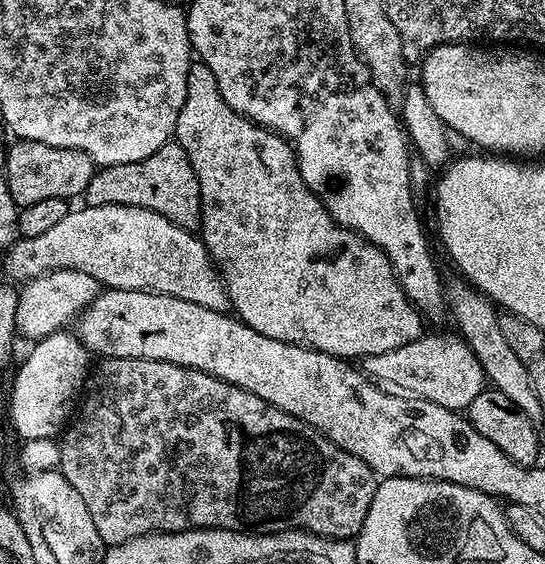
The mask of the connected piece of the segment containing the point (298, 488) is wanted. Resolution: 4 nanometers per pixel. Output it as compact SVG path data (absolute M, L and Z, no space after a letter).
M102 358L98 363L101 364L98 367L96 364L92 368L75 418L64 428L60 436L61 466L59 470L64 479L71 481L75 493L83 497L83 505L87 505L87 513L91 513L91 521L95 521L95 529L99 529L102 544L116 545L123 541L131 541L140 535L152 535L159 531L190 531L196 527L255 531L258 535L302 527L305 531L328 539L356 540L357 534L363 529L363 521L367 521L367 509L371 509L371 501L375 497L379 482L379 476L366 463L359 461L359 457L339 449L339 445L332 443L325 435L319 434L314 427L307 425L299 417L211 373L203 373L199 369L191 369L167 361L151 361L150 359Z

